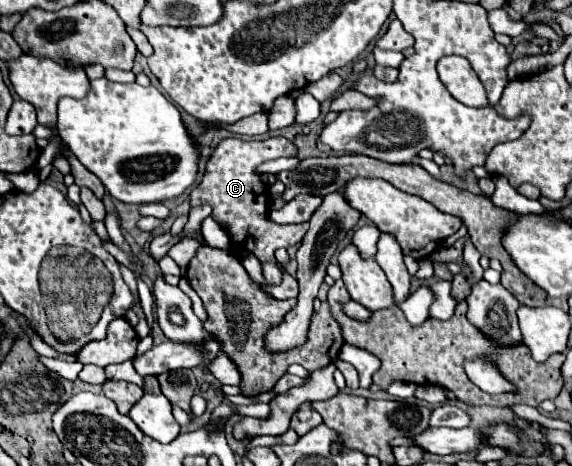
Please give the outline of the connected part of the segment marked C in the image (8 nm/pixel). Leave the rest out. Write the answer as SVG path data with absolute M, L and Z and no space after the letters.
M268 137L264 141L244 141L244 139L222 139L212 153L202 183L190 193L190 207L210 205L212 219L226 227L230 235L230 253L242 257L258 257L262 261L264 281L268 285L278 285L282 281L280 263L274 257L274 251L280 247L292 247L302 241L308 231L308 223L304 225L278 225L270 221L270 189L256 173L256 167L278 159L278 157L296 157L298 149L286 137Z

